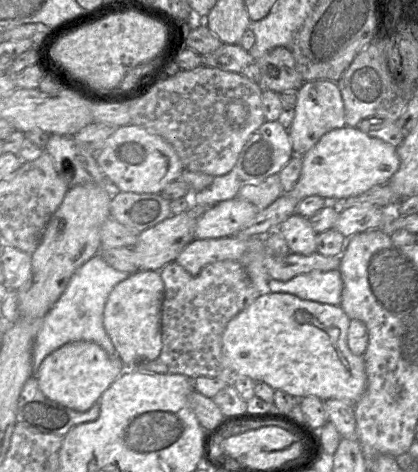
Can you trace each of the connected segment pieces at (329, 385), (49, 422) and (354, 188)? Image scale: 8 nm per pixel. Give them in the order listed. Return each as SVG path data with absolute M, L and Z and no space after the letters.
M289 293L262 294L231 319L222 335L222 353L234 375L245 375L294 397L315 396L322 401L340 399L356 402L366 388L363 356L353 354L347 345L350 319L339 305L302 300Z
M31 376L23 385L17 401L16 424L22 424L33 432L54 434L63 437L74 426L96 420L99 417L99 413L99 400L88 411L78 412L48 399L40 390L36 377Z
M344 126L324 134L302 156L302 170L297 183L291 191L283 193L297 200L308 196L320 196L332 202L361 194L376 185L388 183L399 164L394 146L367 135L357 127Z

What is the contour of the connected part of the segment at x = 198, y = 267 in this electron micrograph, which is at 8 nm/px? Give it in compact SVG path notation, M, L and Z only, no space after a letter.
M233 236L217 239L194 239L180 255L176 263L192 276L197 276L207 265L224 260L238 261L247 251L248 240Z

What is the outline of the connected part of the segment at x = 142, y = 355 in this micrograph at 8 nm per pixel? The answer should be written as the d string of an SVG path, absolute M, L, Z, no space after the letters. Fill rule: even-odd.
M139 270L118 283L107 299L103 325L126 367L157 359L162 351L161 311L164 283L159 271Z

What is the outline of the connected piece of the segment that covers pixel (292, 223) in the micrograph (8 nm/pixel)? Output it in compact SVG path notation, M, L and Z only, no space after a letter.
M293 214L276 229L285 239L291 253L311 255L316 251L317 233L309 219Z

